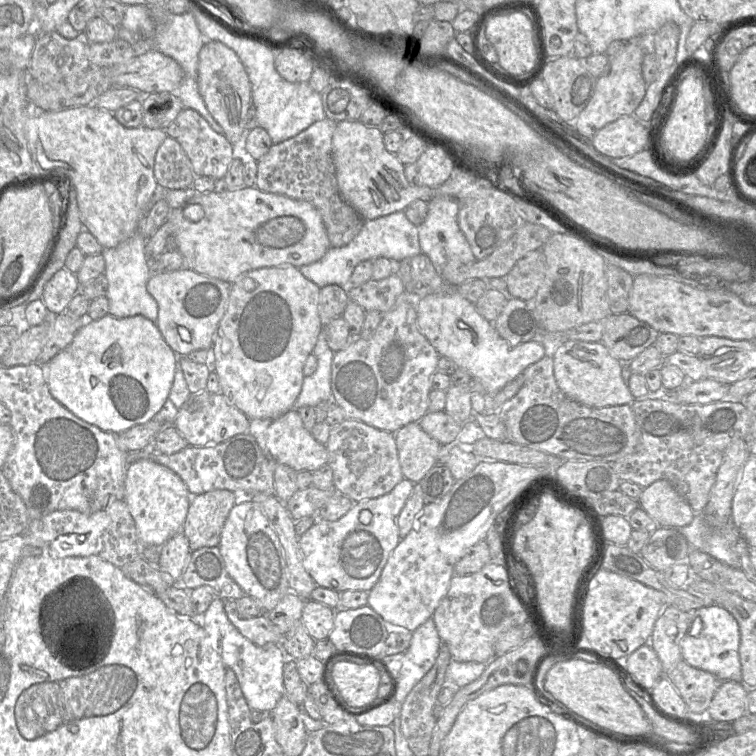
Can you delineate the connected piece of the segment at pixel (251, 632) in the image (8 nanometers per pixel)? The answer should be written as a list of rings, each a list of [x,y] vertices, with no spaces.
[[[233,599],[224,600],[224,609],[230,622],[248,640],[256,645],[263,646],[267,643],[280,644],[282,633],[263,613],[253,618],[243,618],[237,611],[236,602]]]

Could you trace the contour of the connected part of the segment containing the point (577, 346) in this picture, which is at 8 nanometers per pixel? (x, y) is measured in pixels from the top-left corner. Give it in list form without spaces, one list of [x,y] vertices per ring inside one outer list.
[[[567,340],[551,350],[554,377],[559,389],[571,400],[594,408],[631,405],[635,400],[622,377],[621,362],[612,357],[601,342],[582,342]]]

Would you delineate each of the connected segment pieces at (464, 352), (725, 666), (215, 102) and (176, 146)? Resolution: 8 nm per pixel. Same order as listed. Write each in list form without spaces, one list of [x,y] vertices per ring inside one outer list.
[[[455,288],[446,293],[430,294],[415,300],[417,325],[440,356],[451,359],[459,368],[479,380],[487,394],[494,395],[530,365],[550,354],[539,340],[510,346],[496,331],[492,322],[482,317],[474,303],[462,297]]]
[[[712,604],[690,613],[690,624],[680,641],[680,650],[682,659],[689,665],[710,672],[721,681],[741,682],[739,645],[738,622],[728,610],[718,604]]]
[[[206,41],[198,56],[198,89],[209,113],[223,128],[227,140],[234,144],[245,131],[246,118],[252,106],[252,87],[237,54],[220,41]]]
[[[167,137],[157,150],[154,177],[159,187],[179,190],[192,186],[195,174],[180,144]]]

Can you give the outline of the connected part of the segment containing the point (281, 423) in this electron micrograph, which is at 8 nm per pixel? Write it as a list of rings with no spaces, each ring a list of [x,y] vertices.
[[[295,408],[271,422],[266,432],[266,445],[276,462],[287,465],[297,472],[302,470],[313,472],[328,461],[326,446],[317,442],[311,432],[304,427]]]

